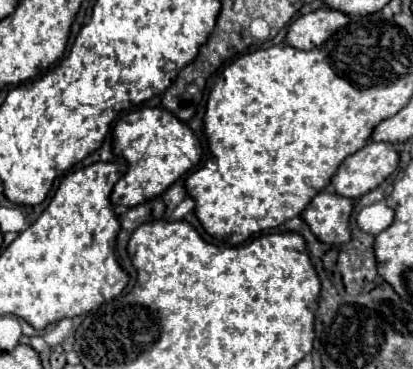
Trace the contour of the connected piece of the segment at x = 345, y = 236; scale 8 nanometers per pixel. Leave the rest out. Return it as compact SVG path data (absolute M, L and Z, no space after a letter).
M331 190L319 192L303 212L303 220L309 224L313 234L327 244L345 244L351 240L349 220L355 202L339 196Z

